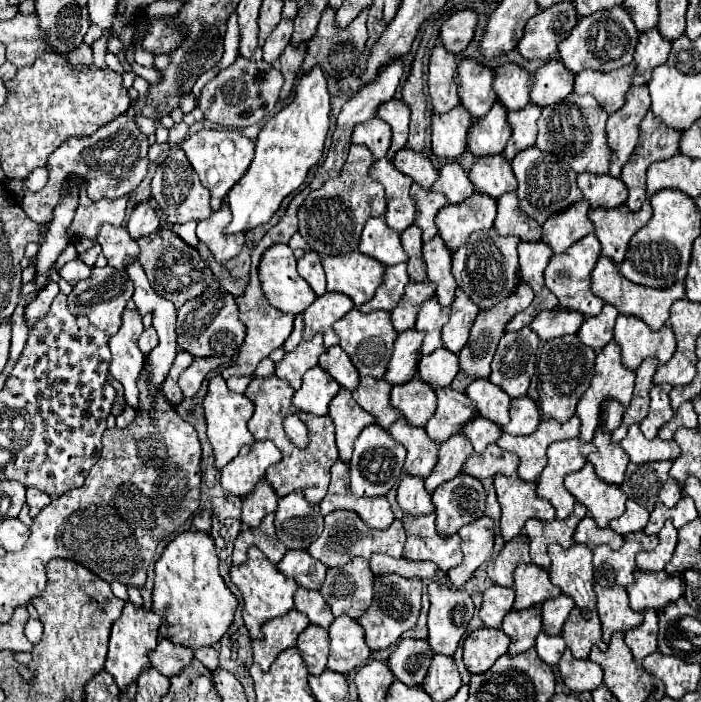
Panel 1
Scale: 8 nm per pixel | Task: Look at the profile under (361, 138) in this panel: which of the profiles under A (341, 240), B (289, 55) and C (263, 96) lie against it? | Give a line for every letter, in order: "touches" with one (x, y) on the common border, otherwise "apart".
A: touches (366, 147)
B: apart
C: apart

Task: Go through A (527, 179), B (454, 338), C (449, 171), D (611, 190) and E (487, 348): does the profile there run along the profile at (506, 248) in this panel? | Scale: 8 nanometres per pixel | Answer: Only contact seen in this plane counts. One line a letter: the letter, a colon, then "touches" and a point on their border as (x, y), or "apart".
A: apart
B: touches (469, 298)
C: apart
D: apart
E: touches (502, 300)

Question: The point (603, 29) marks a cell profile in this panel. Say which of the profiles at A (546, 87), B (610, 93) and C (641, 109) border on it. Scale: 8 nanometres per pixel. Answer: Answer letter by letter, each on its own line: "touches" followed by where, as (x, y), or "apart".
A: touches (566, 68)
B: touches (603, 72)
C: apart

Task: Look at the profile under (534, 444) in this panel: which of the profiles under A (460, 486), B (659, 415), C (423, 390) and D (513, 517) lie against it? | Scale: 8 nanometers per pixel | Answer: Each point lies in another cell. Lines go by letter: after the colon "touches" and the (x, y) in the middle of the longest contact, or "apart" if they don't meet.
A: apart
B: apart
C: apart
D: touches (525, 480)

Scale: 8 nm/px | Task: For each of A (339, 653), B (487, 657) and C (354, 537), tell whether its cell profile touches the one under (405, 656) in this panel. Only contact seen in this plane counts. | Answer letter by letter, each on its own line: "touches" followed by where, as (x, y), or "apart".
A: apart
B: apart
C: apart

